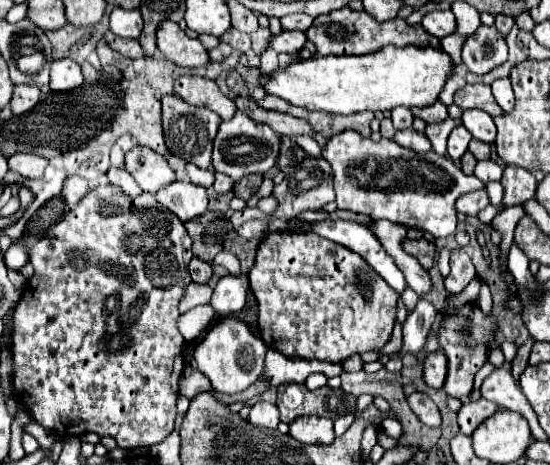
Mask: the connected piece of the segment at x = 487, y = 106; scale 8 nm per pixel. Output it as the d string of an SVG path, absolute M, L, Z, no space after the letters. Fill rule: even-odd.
M465 85L455 93L455 103L465 111L465 109L483 109L491 117L503 115L503 109L497 105L497 101L491 95L489 85Z

